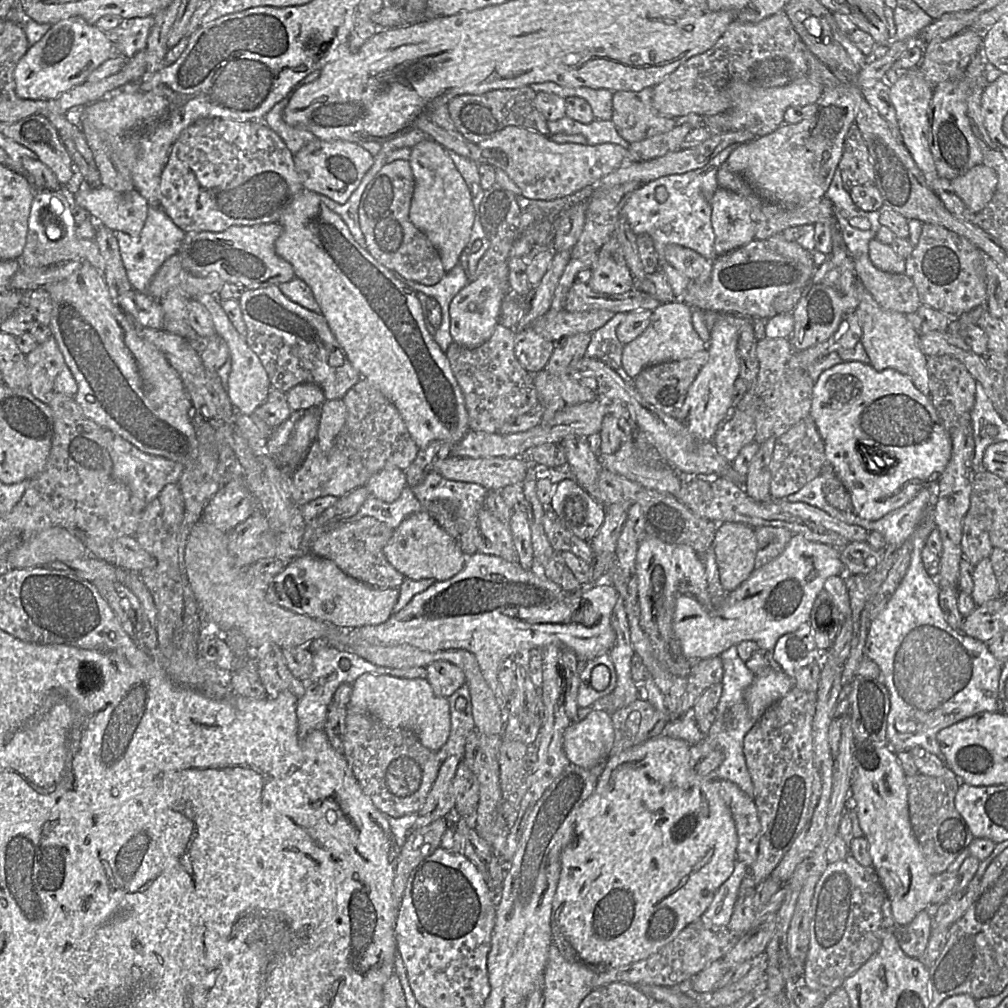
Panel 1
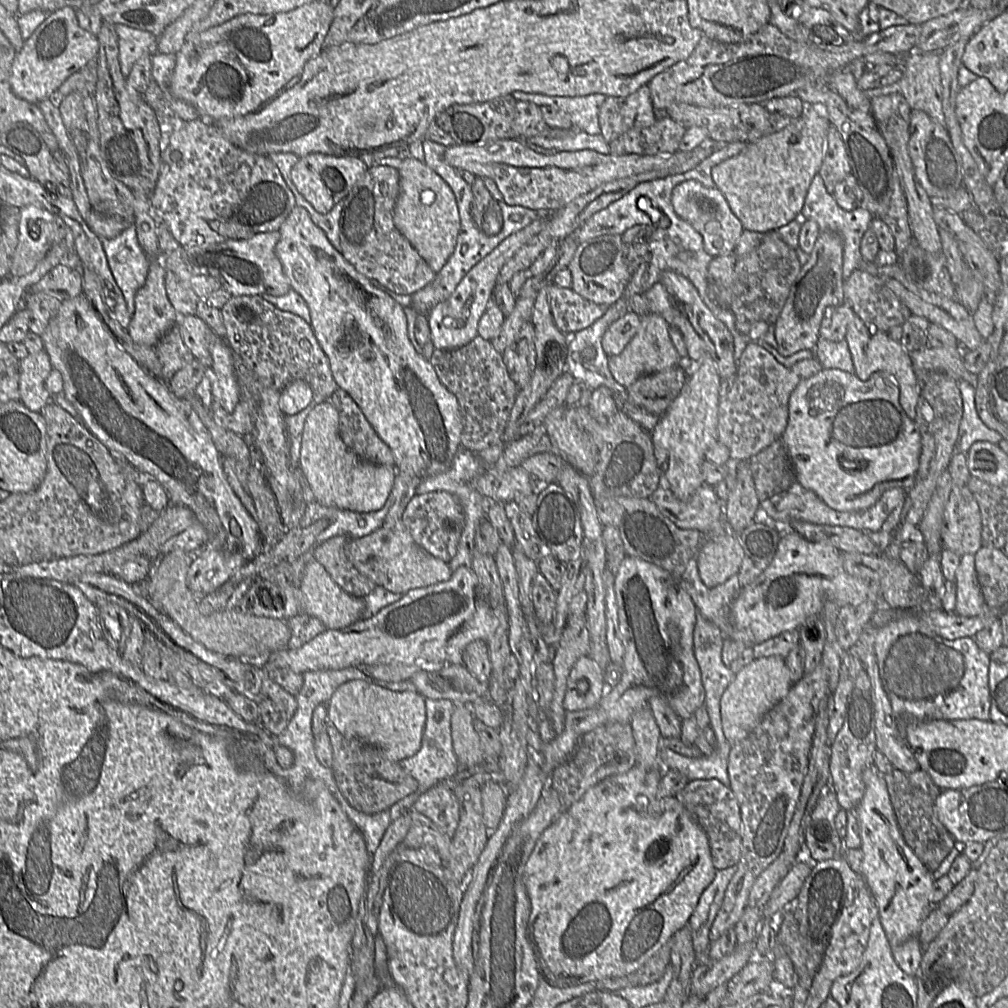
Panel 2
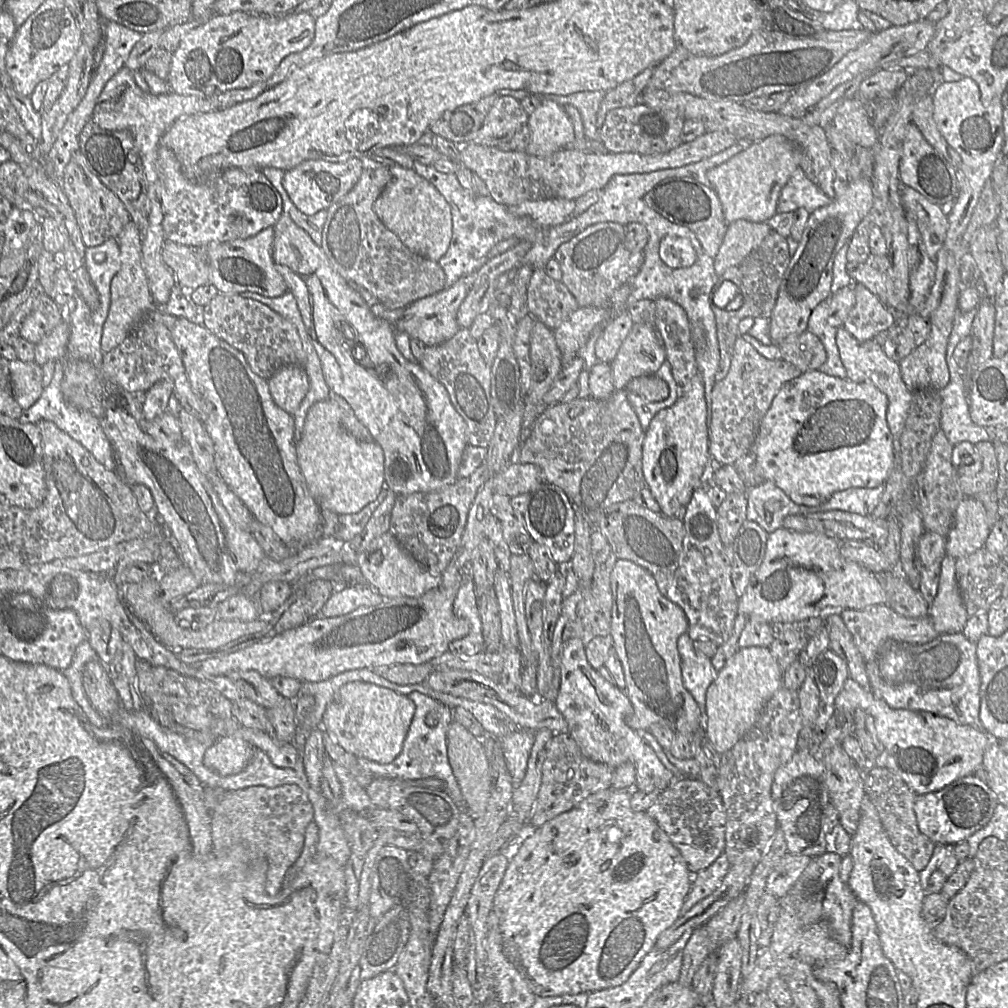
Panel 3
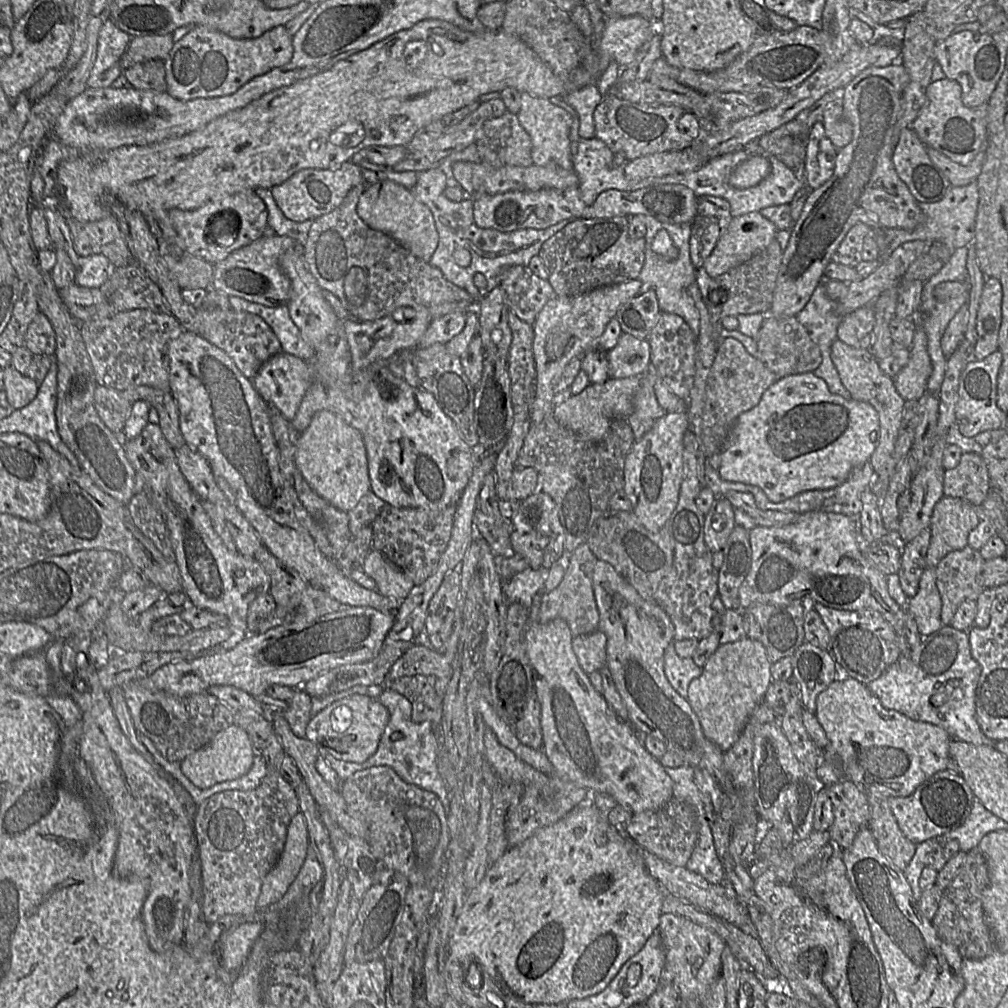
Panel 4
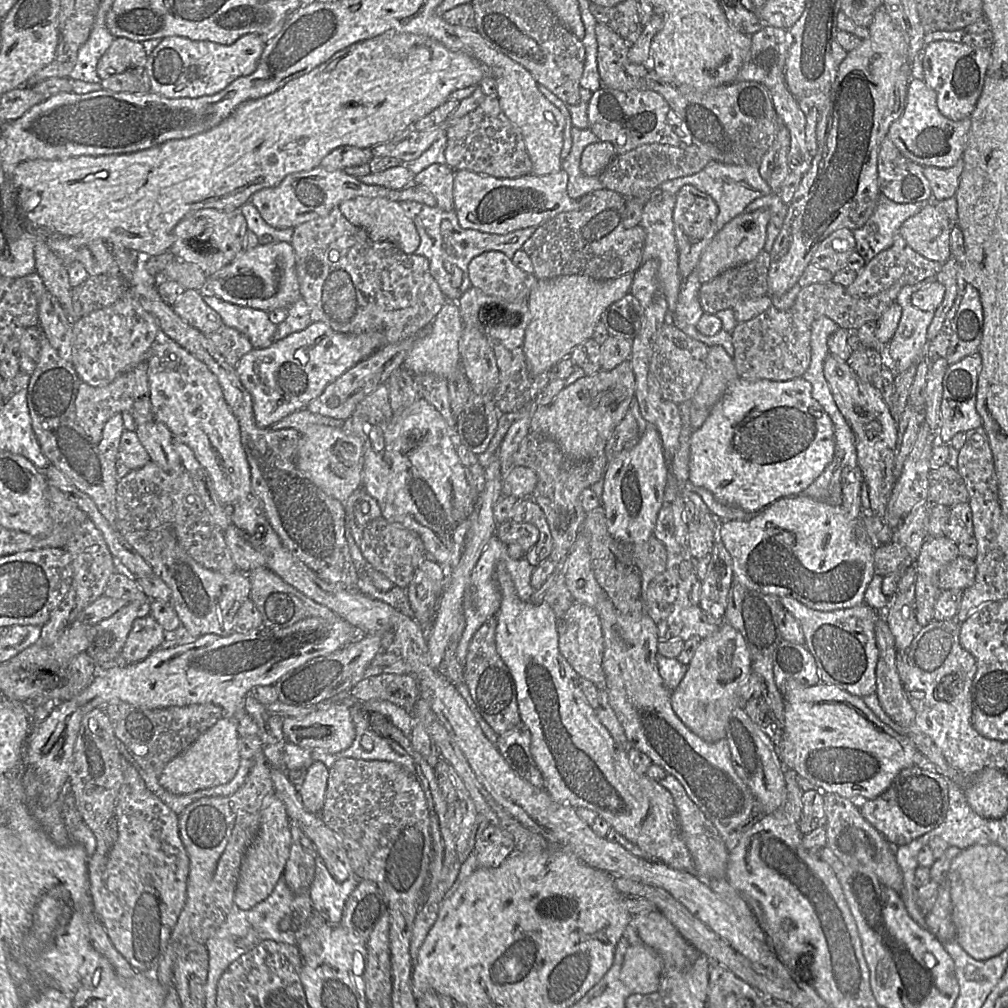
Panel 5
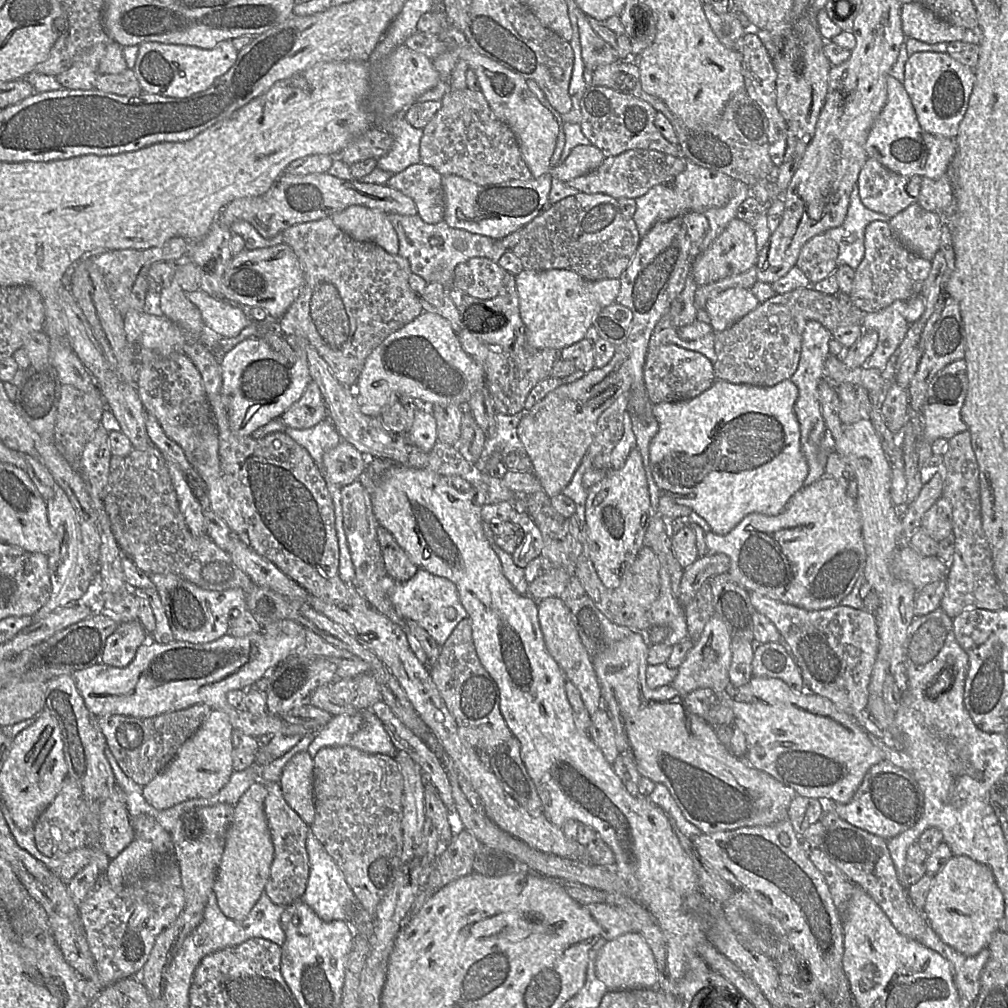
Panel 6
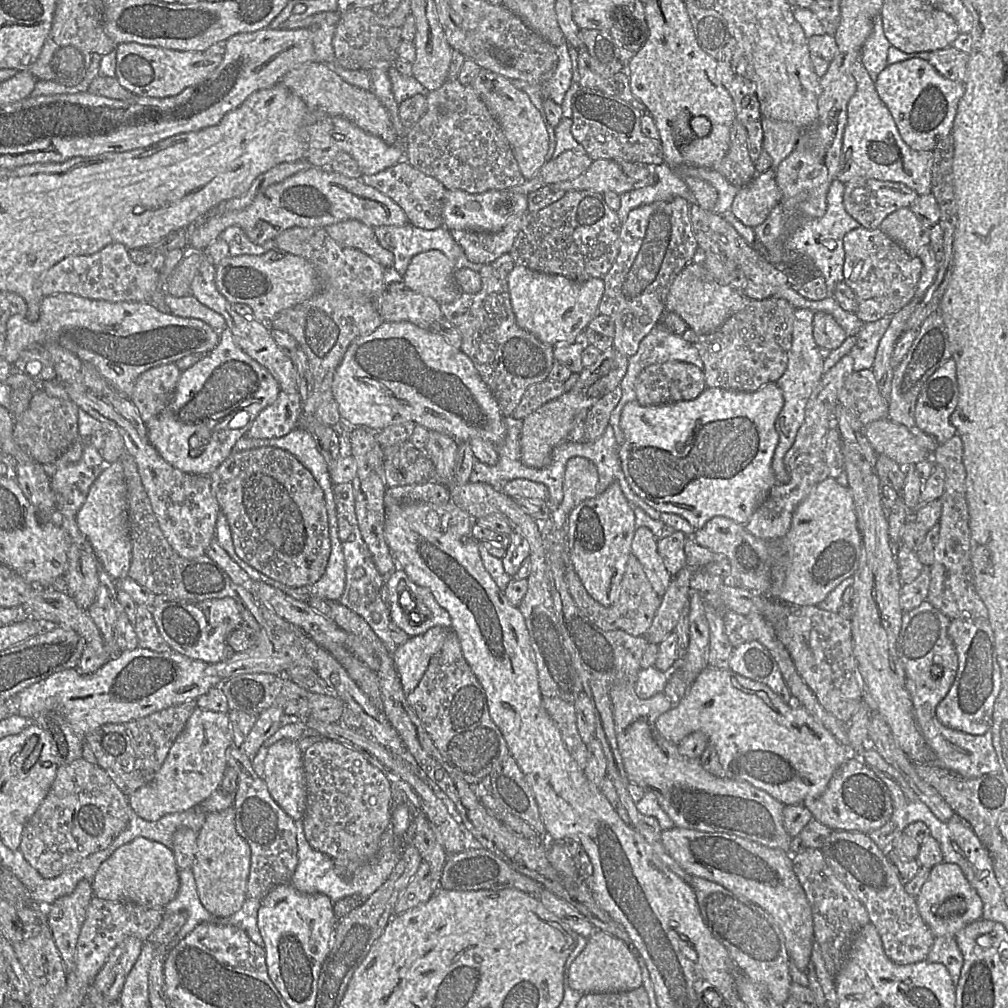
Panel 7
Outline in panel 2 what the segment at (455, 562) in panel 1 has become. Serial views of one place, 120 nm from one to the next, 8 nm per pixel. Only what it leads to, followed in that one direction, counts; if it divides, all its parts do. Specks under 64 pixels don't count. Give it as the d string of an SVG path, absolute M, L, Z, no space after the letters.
M402 518L387 521L371 534L349 540L346 555L354 567L377 586L399 594L445 582L454 573L449 563L434 557L415 542Z

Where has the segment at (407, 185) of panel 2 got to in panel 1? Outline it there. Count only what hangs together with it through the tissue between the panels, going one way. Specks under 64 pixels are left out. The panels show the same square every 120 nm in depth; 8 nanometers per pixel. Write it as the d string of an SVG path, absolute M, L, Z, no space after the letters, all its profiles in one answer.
M431 138L412 147L408 161L414 177L409 220L432 243L447 273L458 265L460 255L469 242L474 218L477 215L470 189L448 151Z

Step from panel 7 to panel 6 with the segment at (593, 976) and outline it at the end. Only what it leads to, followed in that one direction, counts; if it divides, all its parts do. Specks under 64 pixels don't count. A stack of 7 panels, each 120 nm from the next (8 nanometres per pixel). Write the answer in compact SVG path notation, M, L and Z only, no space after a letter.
M636 932L625 933L607 941L596 954L594 971L596 977L610 991L655 989L660 981L660 971L654 953L643 936Z

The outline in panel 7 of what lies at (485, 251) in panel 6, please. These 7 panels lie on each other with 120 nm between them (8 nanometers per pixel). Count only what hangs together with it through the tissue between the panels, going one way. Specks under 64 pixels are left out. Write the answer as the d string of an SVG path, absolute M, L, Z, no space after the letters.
M408 223L404 226L383 225L380 227L374 227L374 231L379 244L393 253L393 267L401 275L405 273L411 259L415 255L430 250L441 251L451 261L455 270L466 267L478 271L484 266L484 264L470 262L461 246L455 241L452 232L444 226L435 230L427 230L415 227Z

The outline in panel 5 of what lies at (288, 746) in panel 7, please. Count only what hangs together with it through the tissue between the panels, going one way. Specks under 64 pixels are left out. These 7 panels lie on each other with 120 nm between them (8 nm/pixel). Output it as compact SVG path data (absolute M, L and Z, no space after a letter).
M314 761L305 771L297 787L300 800L306 811L320 814L325 802L329 768Z

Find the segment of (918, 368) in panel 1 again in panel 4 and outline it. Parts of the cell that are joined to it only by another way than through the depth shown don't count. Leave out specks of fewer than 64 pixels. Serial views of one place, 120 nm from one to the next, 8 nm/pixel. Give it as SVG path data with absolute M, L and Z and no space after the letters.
M835 339L831 347L831 359L838 371L839 377L849 397L854 400L871 404L878 413L880 433L878 444L870 457L869 464L875 477L889 476L895 468L895 447L899 431L907 407L905 401L895 388L895 378L887 376L879 366L879 361L869 349L851 347Z

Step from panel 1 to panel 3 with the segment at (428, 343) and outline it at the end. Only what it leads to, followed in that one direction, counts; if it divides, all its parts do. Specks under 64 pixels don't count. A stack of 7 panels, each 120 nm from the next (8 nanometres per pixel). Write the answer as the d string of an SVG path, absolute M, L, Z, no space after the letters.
M282 215L273 228L273 260L275 268L284 279L288 291L294 295L297 301L310 345L322 363L324 376L327 385L331 390L331 394L337 394L343 397L350 404L356 417L368 428L374 441L383 449L385 488L389 489L397 496L404 496L416 492L431 492L454 483L458 479L458 469L462 461L463 452L467 446L467 425L453 406L444 385L426 371L420 362L411 362L403 357L396 345L396 331L394 325L373 313L371 307L365 301L361 293L331 267L320 246L310 238L305 230L298 227L288 215Z

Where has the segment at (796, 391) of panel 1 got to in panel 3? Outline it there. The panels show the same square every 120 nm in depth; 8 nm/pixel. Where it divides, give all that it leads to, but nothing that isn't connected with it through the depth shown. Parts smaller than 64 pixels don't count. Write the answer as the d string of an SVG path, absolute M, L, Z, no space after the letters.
M738 337L726 377L716 382L711 392L709 453L717 465L734 464L751 452L762 419L774 397L788 381L802 374L797 367L783 360L769 360Z

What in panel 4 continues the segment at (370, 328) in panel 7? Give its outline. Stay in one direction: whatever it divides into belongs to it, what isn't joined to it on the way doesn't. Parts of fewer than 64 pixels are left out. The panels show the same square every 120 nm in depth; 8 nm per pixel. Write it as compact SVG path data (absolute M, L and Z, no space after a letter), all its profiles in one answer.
M359 184L337 208L314 219L306 243L301 246L308 269L319 286L338 299L348 317L358 321L377 320L405 306L425 306L433 319L454 311L475 308L480 299L473 301L466 290L449 282L439 268L414 256L389 235L370 228L358 216L357 204L366 188L366 184Z

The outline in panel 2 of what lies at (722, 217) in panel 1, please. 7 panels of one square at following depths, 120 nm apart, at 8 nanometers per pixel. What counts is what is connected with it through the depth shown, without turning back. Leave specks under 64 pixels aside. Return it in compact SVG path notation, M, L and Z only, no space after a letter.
M686 180L673 189L671 204L676 215L702 235L704 249L708 254L716 257L733 252L744 227L717 187L709 188L697 180Z

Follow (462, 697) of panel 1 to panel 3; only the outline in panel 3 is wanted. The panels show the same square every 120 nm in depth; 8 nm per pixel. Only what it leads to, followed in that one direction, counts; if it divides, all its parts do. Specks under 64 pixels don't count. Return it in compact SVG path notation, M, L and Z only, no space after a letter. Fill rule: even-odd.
M417 691L411 692L407 696L415 704L415 713L400 754L392 762L387 764L376 763L364 758L358 758L358 764L365 773L372 774L376 777L397 778L402 780L438 778L444 781L445 788L443 791L451 797L458 809L466 810L461 791L447 757L446 736L452 721L452 709ZM429 712L434 712L438 717L438 722L435 726L427 726L425 724L425 716Z

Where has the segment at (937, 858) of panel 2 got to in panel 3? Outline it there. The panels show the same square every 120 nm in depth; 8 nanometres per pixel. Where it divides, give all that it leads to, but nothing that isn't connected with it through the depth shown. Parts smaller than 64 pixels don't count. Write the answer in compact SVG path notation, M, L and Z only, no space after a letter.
M873 767L865 775L864 789L875 806L885 832L894 848L903 855L918 872L923 870L930 861L935 842L922 834L918 828L914 812L914 803L917 798L902 778L883 767Z

